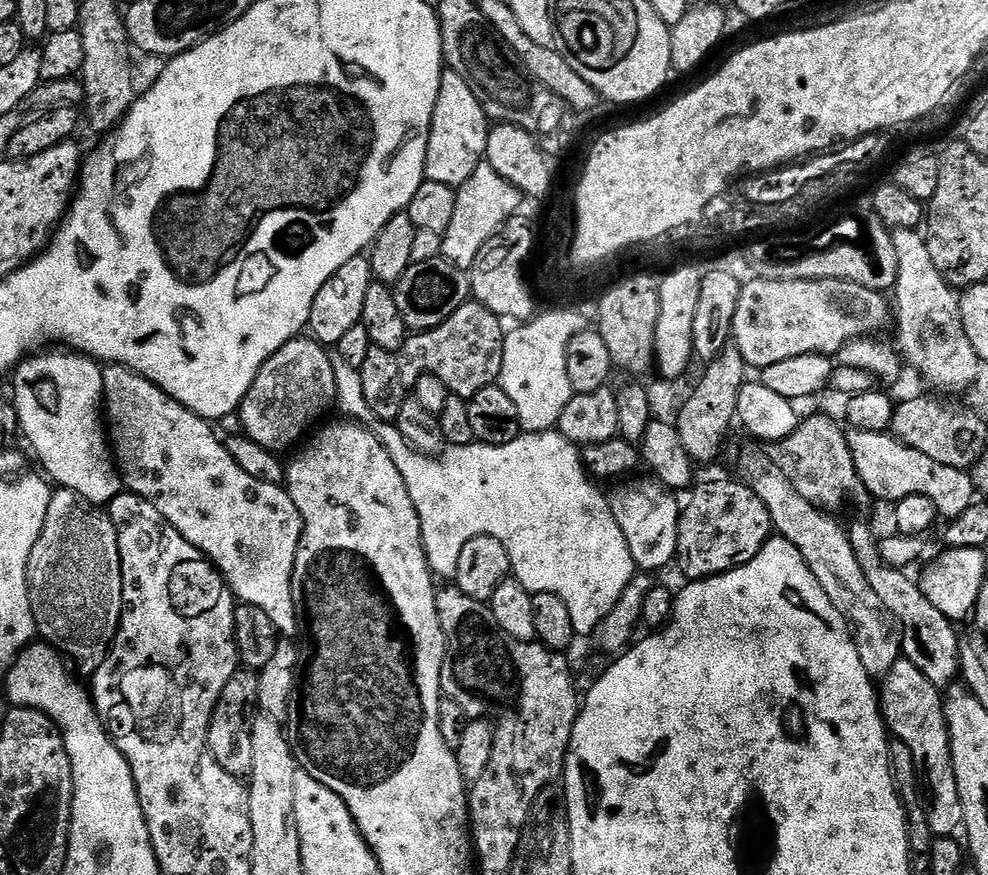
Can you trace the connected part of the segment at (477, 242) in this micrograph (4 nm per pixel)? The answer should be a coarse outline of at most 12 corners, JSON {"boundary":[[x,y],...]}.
{"boundary":[[487,162],[456,189],[440,256],[471,270],[521,211],[522,193]]}

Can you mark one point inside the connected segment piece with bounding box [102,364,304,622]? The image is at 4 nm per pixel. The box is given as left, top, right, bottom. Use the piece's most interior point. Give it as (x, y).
(171, 457)

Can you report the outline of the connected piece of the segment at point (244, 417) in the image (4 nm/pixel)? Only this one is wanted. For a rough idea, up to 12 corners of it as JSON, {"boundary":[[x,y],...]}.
{"boundary":[[304,334],[258,370],[243,435],[284,454],[337,407],[334,360]]}

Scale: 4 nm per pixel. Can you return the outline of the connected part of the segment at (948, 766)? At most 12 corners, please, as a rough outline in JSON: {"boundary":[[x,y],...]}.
{"boundary":[[903,658],[878,688],[924,783],[933,837],[961,831],[941,689]]}

